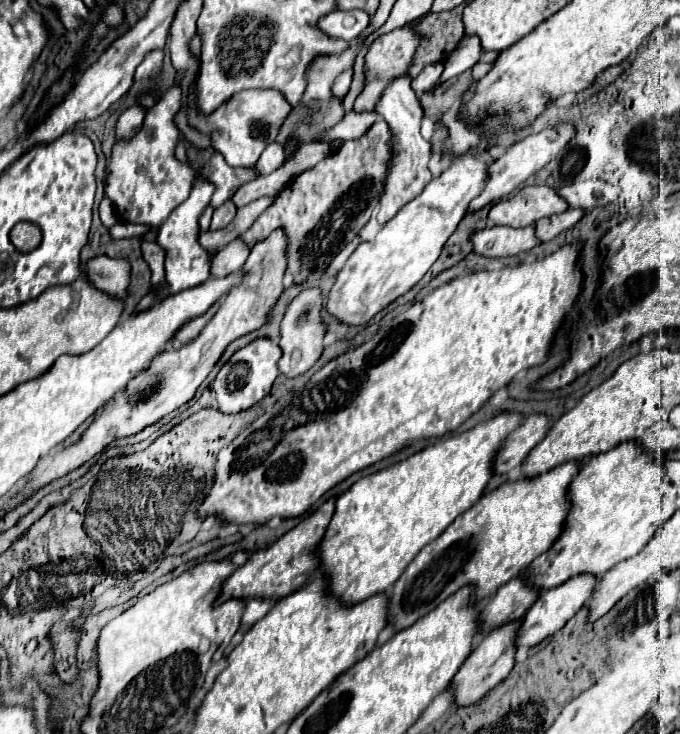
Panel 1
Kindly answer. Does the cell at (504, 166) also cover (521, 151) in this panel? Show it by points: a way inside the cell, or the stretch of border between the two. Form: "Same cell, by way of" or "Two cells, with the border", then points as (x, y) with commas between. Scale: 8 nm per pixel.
Same cell, by way of (509, 158)

